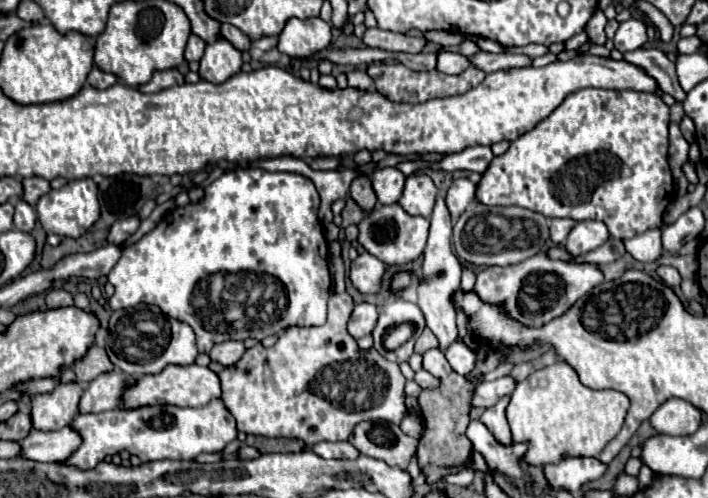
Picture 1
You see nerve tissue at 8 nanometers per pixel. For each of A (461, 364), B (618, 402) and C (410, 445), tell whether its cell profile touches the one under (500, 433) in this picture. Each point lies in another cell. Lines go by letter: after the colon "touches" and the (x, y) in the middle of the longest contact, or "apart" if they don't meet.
A: apart
B: touches (507, 419)
C: apart

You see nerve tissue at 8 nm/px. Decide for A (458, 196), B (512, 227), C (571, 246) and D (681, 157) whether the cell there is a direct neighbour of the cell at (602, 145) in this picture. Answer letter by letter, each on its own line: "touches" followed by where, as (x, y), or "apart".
A: touches (475, 191)
B: touches (491, 206)
C: touches (597, 220)
D: touches (667, 150)

